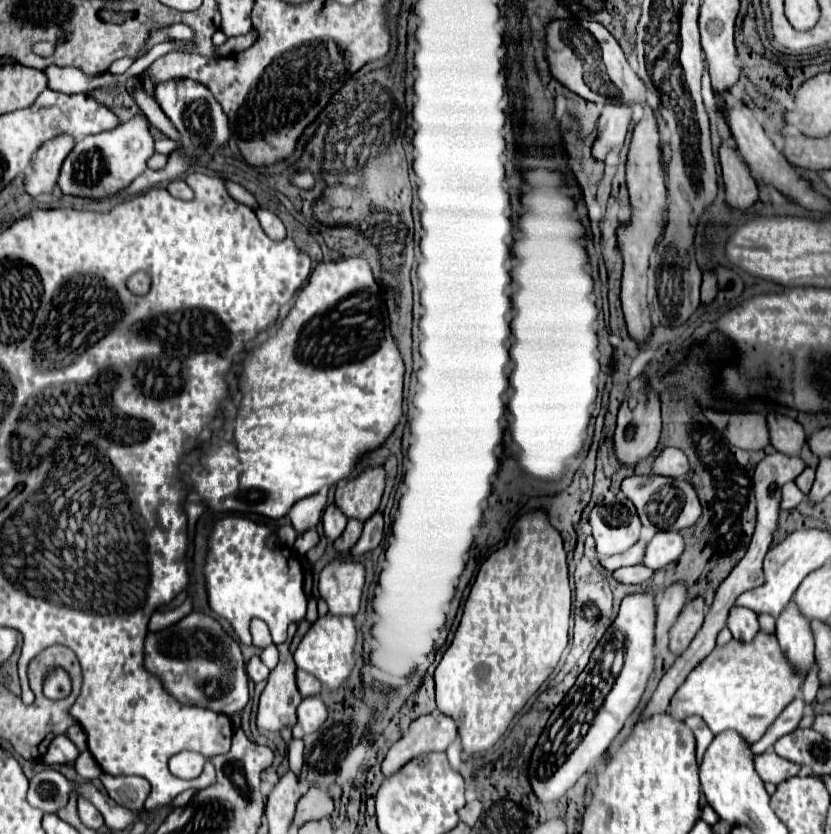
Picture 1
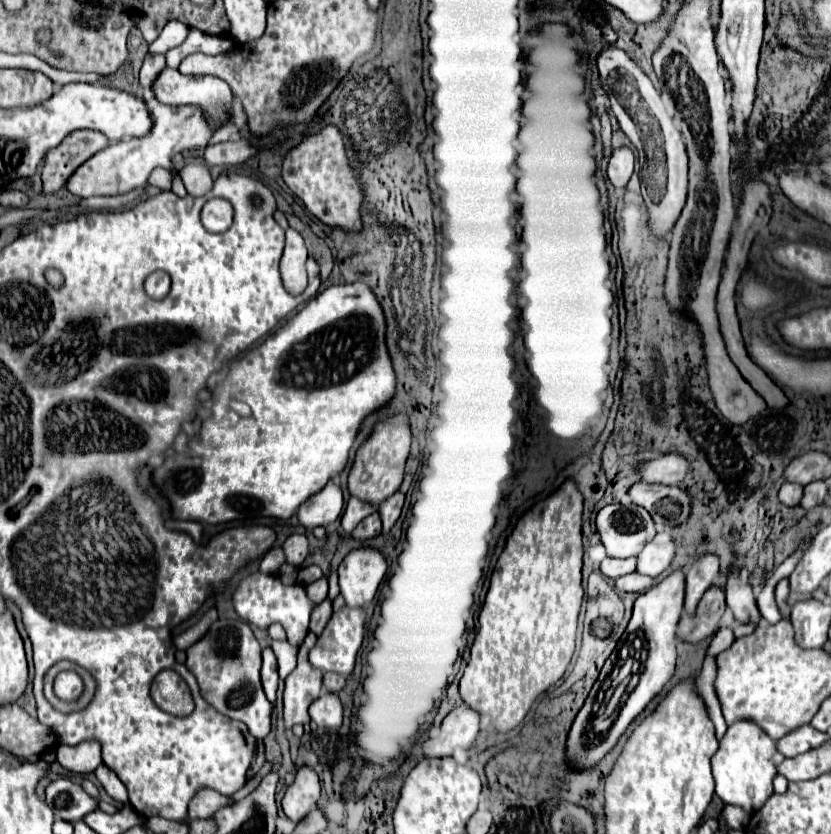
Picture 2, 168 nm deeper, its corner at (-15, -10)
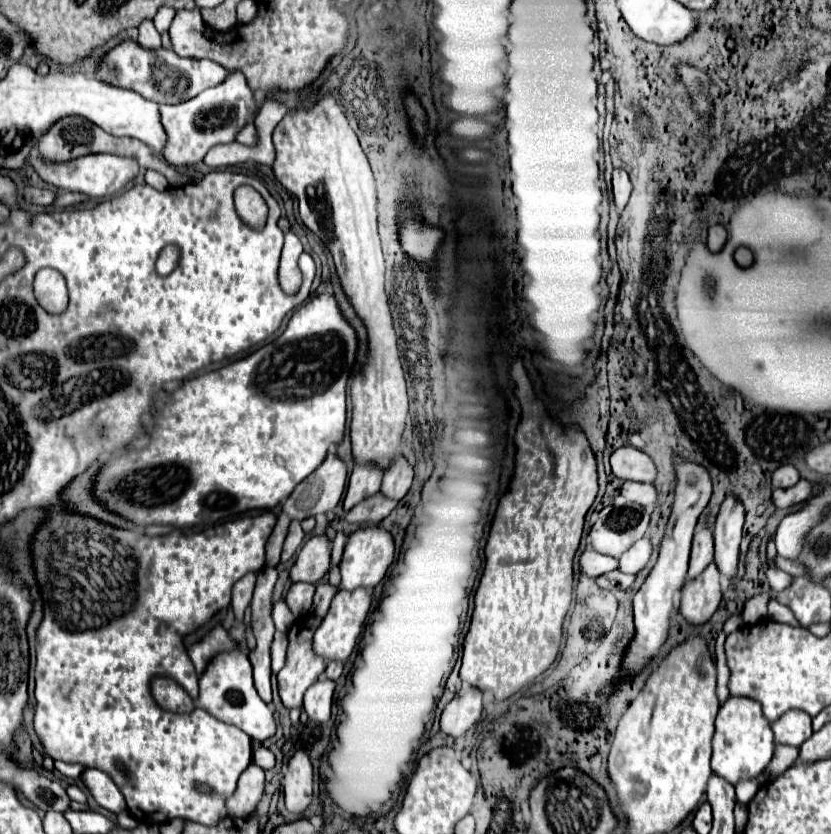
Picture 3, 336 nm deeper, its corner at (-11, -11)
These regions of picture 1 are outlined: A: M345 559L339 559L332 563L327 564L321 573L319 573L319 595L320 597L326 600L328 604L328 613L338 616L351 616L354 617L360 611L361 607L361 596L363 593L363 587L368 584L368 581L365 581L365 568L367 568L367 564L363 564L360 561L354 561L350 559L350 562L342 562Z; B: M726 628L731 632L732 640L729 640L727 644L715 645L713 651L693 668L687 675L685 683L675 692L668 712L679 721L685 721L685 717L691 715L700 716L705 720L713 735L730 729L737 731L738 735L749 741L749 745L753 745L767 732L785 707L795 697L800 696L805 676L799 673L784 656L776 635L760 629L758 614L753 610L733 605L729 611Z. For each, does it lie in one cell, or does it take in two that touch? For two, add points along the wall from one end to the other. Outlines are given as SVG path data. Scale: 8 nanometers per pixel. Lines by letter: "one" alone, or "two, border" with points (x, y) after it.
A: one
B: two, border (760, 629), (748, 641), (735, 637), (732, 638)

